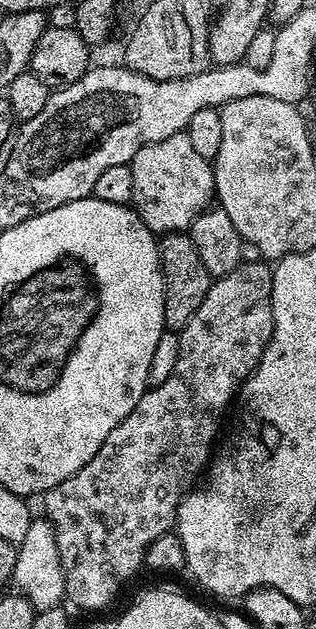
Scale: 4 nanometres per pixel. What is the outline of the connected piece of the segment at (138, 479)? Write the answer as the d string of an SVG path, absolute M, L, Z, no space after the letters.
M244 260L240 262L237 268L233 268L233 272L229 272L225 276L212 281L209 292L205 292L205 300L201 300L201 308L197 308L197 312L193 312L193 317L189 319L189 324L185 324L185 328L178 331L177 368L173 368L169 380L165 380L165 384L160 386L151 386L144 392L141 400L137 400L137 408L133 408L133 412L129 412L129 416L125 416L125 420L121 420L121 424L117 424L117 428L113 428L113 432L109 432L105 444L101 444L101 448L97 452L97 456L93 456L93 460L89 460L89 464L85 464L85 468L81 468L81 472L69 476L69 480L61 480L61 484L57 484L42 495L41 502L43 502L44 508L47 509L47 514L45 514L46 521L50 522L55 529L57 552L61 556L61 568L67 585L66 597L69 602L71 598L73 605L80 606L83 610L103 610L118 596L119 589L138 570L142 571L144 569L143 557L147 554L149 544L153 544L153 540L157 540L162 534L172 533L175 525L175 514L179 510L179 505L183 503L184 494L188 493L189 487L196 481L194 478L199 473L202 475L205 467L212 461L213 453L211 454L211 449L214 448L215 437L219 434L219 421L222 420L223 413L227 410L227 405L230 402L232 405L236 401L237 395L242 390L243 383L246 382L247 377L257 368L257 364L273 336L272 267L266 261L258 261Z

